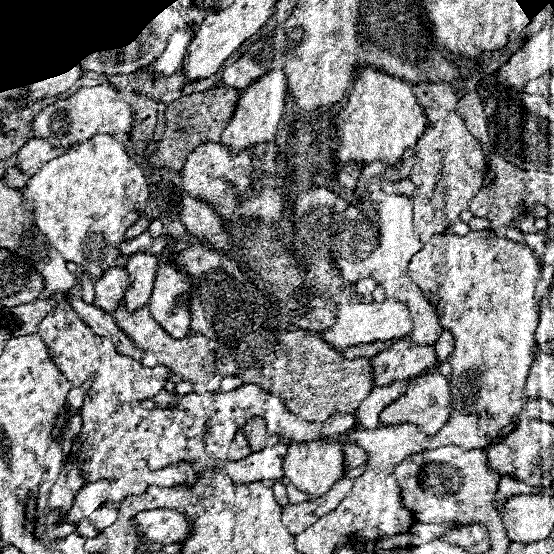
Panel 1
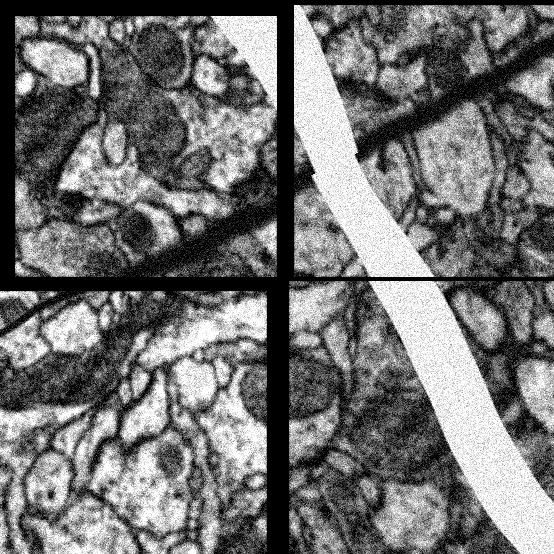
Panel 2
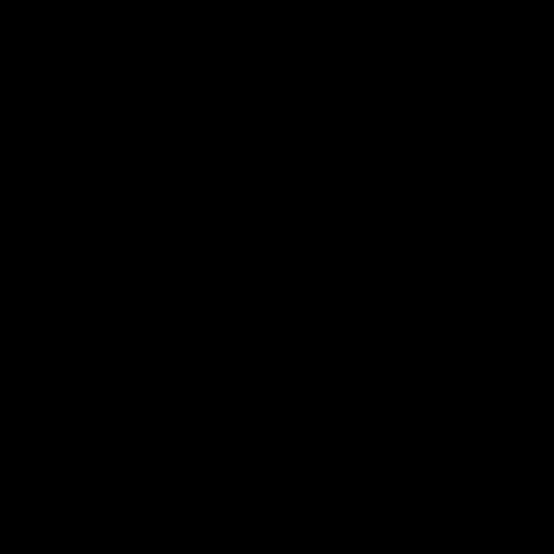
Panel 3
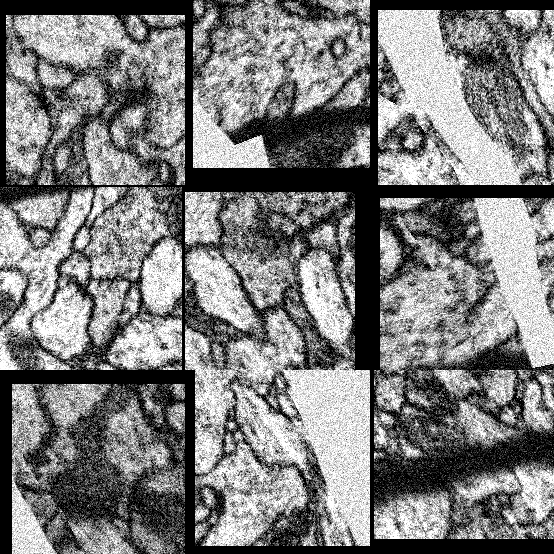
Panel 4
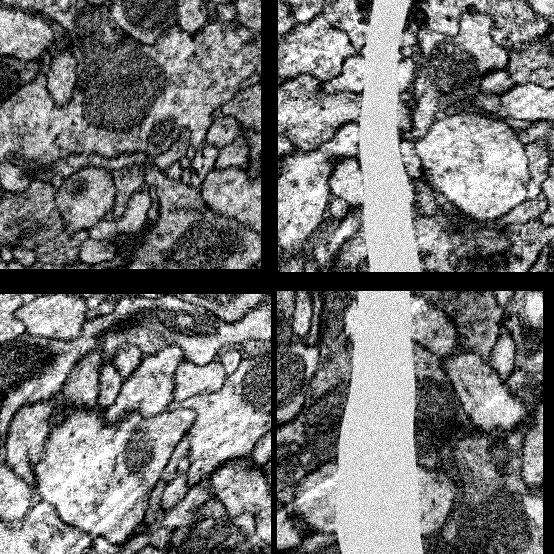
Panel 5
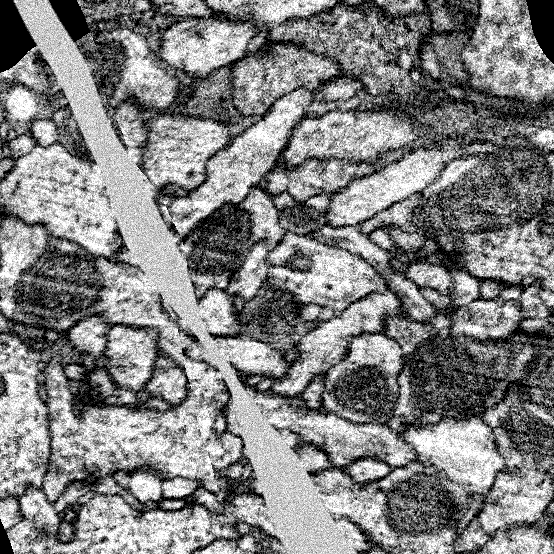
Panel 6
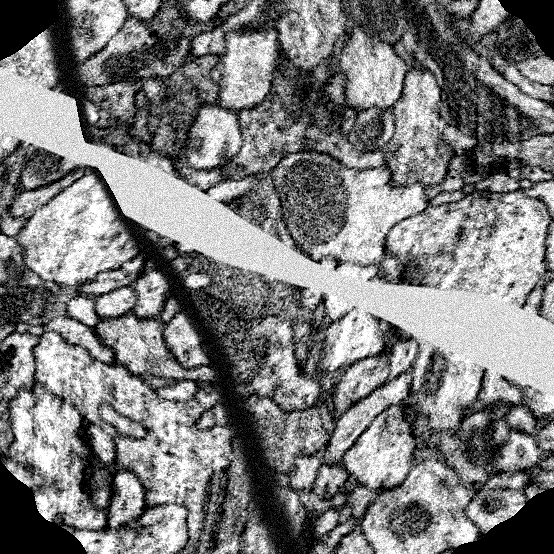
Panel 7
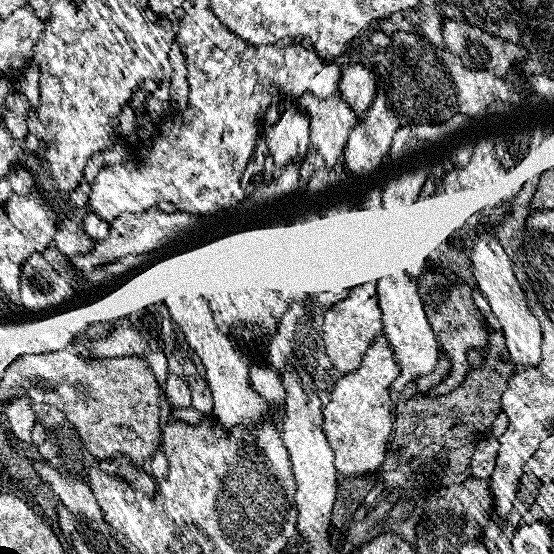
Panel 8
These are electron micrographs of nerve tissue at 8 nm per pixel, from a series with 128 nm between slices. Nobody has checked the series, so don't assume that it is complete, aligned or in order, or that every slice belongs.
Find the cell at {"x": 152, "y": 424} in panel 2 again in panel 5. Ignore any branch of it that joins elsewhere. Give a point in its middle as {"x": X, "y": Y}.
{"x": 150, "y": 390}

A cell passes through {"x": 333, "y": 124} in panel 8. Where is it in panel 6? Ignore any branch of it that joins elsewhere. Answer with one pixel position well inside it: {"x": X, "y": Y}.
{"x": 132, "y": 353}

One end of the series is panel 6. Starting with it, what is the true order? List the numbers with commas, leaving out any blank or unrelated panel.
6, 8, 4, 1, 7, 5, 2

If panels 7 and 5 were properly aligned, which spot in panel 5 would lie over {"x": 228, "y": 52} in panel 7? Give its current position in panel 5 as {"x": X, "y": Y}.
{"x": 479, "y": 371}

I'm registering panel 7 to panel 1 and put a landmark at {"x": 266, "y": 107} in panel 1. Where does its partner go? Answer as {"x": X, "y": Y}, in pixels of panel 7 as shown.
{"x": 255, "y": 80}

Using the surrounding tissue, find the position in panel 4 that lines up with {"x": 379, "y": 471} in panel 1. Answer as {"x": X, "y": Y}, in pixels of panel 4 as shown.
{"x": 20, "y": 264}

